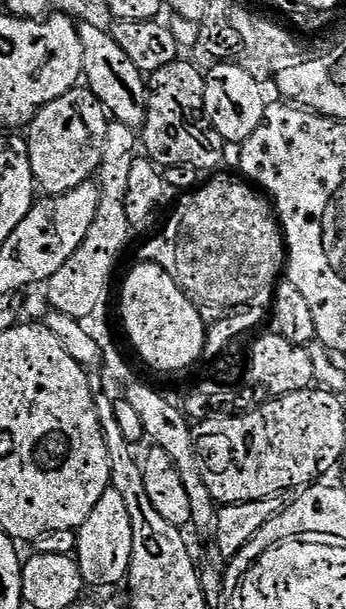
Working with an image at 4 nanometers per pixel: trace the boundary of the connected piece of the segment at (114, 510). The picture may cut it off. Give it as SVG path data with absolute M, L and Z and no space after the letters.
M106 488L100 502L92 506L92 514L77 529L76 559L83 585L110 588L127 579L132 562L132 518L124 506L124 498L115 488Z

